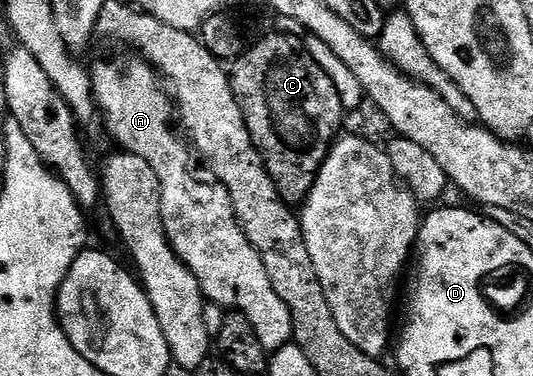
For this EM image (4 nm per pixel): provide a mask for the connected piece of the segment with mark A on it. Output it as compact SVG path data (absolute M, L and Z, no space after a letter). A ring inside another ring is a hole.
M137 60L130 61L127 65L113 65L110 61L102 61L95 69L92 69L94 99L97 112L100 114L100 121L102 117L111 139L118 144L115 146L119 150L144 159L144 163L148 163L148 167L152 167L152 171L156 171L156 179L160 179L162 188L162 222L166 228L166 238L170 240L175 255L190 268L192 275L196 275L202 288L203 297L207 301L215 301L227 311L237 311L246 316L248 323L252 323L260 343L268 351L291 344L294 336L292 315L288 311L284 299L280 299L280 295L276 295L276 291L272 287L272 279L268 279L268 271L264 267L260 255L252 247L252 243L246 238L244 231L238 226L229 195L221 185L217 183L209 185L206 181L197 181L190 174L192 149L179 136L172 124L171 98L165 88L158 89L160 77L154 66L145 60Z

